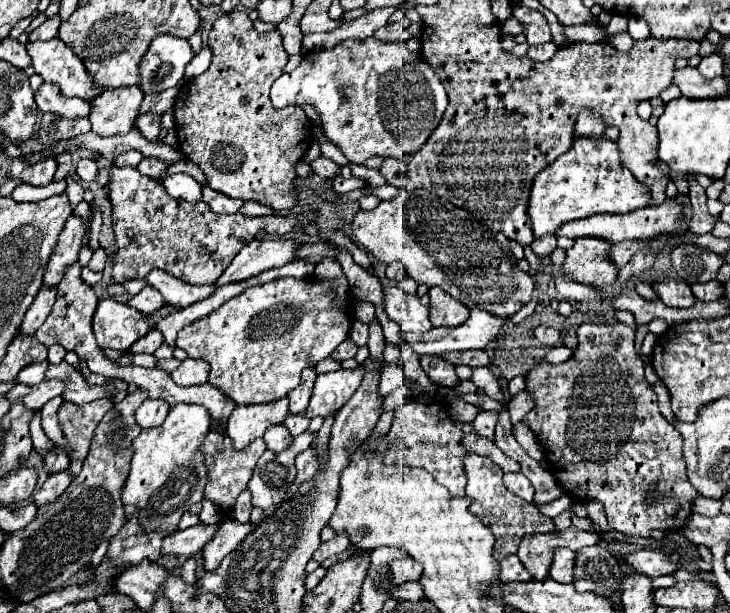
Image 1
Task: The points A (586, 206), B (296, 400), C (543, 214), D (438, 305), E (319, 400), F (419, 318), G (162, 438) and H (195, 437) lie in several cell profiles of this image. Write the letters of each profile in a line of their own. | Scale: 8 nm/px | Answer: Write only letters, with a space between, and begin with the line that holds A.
A C
B
D
E
F
G H

